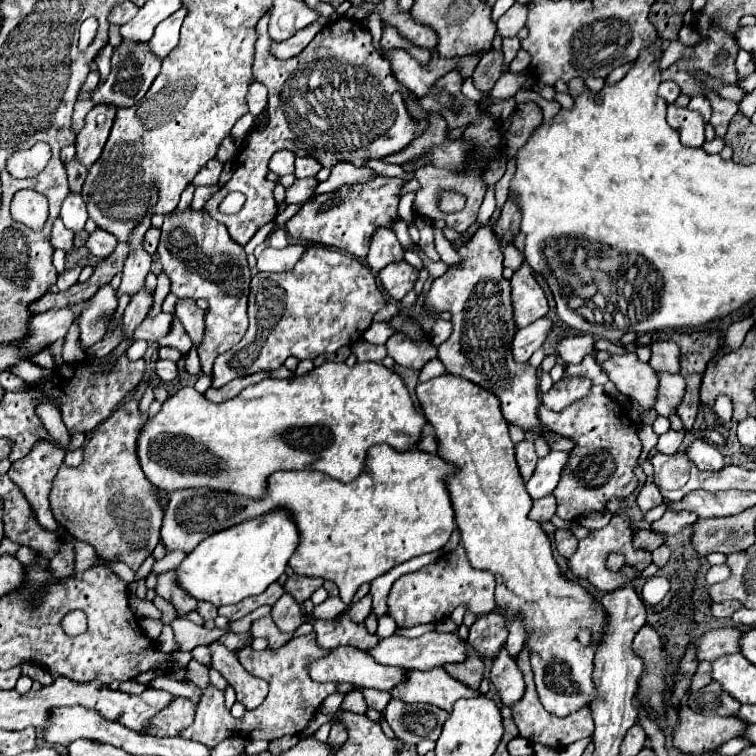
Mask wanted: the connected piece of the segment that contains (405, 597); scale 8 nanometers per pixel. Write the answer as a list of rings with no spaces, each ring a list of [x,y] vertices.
[[[459,543],[455,551],[439,557],[435,563],[431,563],[415,573],[401,575],[389,591],[389,597],[387,597],[389,611],[387,613],[397,621],[399,627],[437,623],[437,621],[449,617],[451,611],[461,603],[467,603],[467,609],[475,615],[489,613],[495,609],[493,591],[495,591],[493,573],[473,569],[465,555],[463,545]]]

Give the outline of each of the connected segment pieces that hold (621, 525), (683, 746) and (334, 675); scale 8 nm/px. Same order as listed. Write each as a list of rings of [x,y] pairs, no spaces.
[[[615,513],[613,519],[611,519],[611,523],[609,523],[605,529],[601,529],[601,531],[591,531],[585,539],[579,539],[577,551],[567,559],[567,565],[569,565],[569,569],[573,571],[575,577],[587,579],[593,587],[597,587],[597,589],[601,589],[601,591],[613,591],[613,589],[625,585],[625,583],[631,581],[631,579],[627,579],[627,577],[623,577],[623,575],[619,575],[619,573],[611,573],[609,569],[605,569],[605,557],[607,557],[609,551],[625,553],[627,563],[635,565],[637,569],[645,569],[645,567],[651,563],[651,553],[649,553],[649,551],[643,551],[643,549],[635,549],[631,535],[625,535],[625,519],[629,519],[629,517],[623,515],[623,513]]]
[[[687,705],[677,709],[679,725],[673,731],[673,745],[683,753],[703,753],[739,737],[747,723],[735,717],[703,717]]]
[[[335,647],[327,653],[327,657],[321,657],[317,661],[309,663],[309,677],[317,683],[349,681],[357,687],[371,687],[371,689],[379,689],[379,691],[391,691],[395,685],[399,685],[399,681],[403,681],[403,669],[379,665],[379,663],[371,661],[369,653],[359,651],[355,647]]]

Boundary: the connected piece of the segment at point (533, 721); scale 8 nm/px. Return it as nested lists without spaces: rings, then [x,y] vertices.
[[[527,647],[521,649],[521,657],[517,655],[517,665],[519,665],[519,669],[523,671],[523,677],[525,677],[525,695],[511,707],[511,711],[513,711],[513,721],[515,721],[521,737],[525,737],[527,741],[539,741],[539,743],[543,743],[547,747],[553,747],[553,749],[565,749],[567,745],[571,745],[571,743],[575,743],[583,737],[593,735],[593,719],[591,719],[591,709],[587,705],[581,707],[579,711],[571,713],[569,717],[557,717],[557,715],[547,713],[543,709],[543,705],[539,703],[539,697],[537,697],[537,691],[535,691]]]

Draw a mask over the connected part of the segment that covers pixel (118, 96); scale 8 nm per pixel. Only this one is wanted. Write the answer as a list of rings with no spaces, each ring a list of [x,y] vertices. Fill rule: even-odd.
[[[121,43],[113,53],[111,73],[107,75],[107,79],[91,95],[93,105],[115,101],[119,107],[133,107],[149,91],[151,83],[159,75],[159,69],[161,69],[161,61],[155,61],[155,57],[151,57],[151,53],[147,53],[147,45]]]

